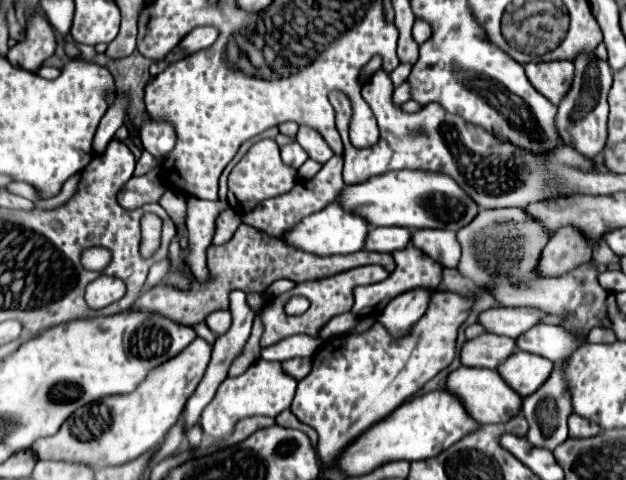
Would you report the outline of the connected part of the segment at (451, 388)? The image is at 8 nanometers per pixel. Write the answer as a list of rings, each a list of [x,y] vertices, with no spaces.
[[[460,366],[446,378],[446,390],[464,404],[466,412],[480,424],[494,424],[494,422],[508,422],[514,414],[518,414],[522,406],[522,398],[500,378],[496,370],[484,368],[466,368]]]

